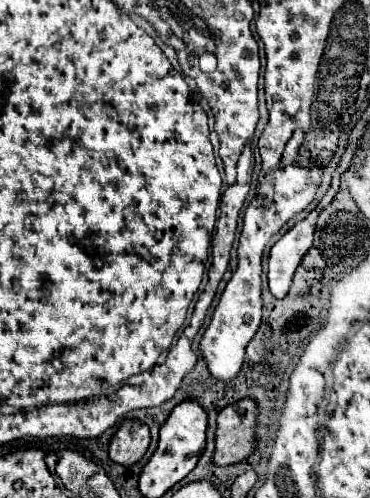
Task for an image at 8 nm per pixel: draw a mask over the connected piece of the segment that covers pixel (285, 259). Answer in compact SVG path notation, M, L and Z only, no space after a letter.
M344 157L342 159L342 163L338 165L338 169L336 169L336 173L334 173L334 181L332 181L332 187L328 189L328 193L324 195L324 199L318 203L318 207L304 219L304 221L298 221L280 241L276 241L276 245L272 247L272 251L270 251L270 259L268 259L268 265L270 265L270 271L268 271L268 283L270 283L270 291L272 291L272 295L274 297L278 297L278 299L282 299L282 297L286 297L286 293L288 293L288 289L290 289L290 283L292 283L292 277L294 277L294 271L296 271L296 267L300 265L300 261L302 261L302 257L306 255L306 251L312 247L312 241L314 241L314 227L316 227L316 219L318 219L318 215L332 203L332 199L336 197L336 193L338 193L338 189L340 189L340 177L344 175L344 171L348 169L348 165L350 165L350 159L352 157Z

